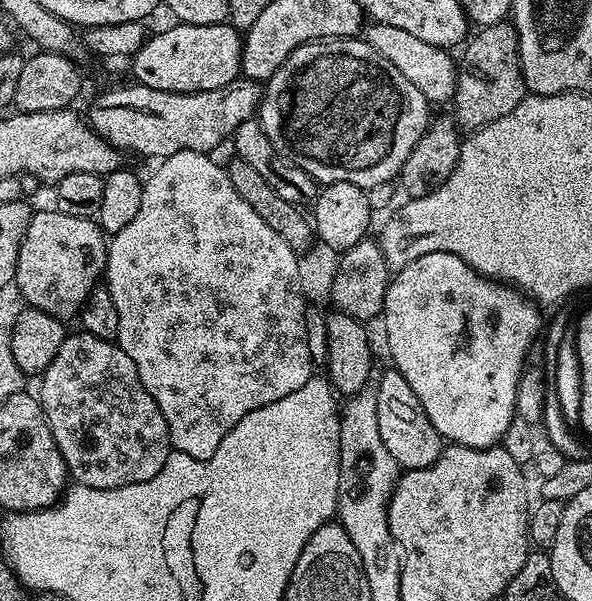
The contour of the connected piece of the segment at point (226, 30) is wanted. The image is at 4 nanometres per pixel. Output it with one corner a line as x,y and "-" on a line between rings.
173,23
170,29
157,33
146,39
136,54
131,57
133,63
132,80
139,85
146,85
155,91
171,93
198,93
199,91
215,91
219,87
227,87
227,83
236,81
242,76
241,47
243,37
238,30
228,23
220,25
183,25

